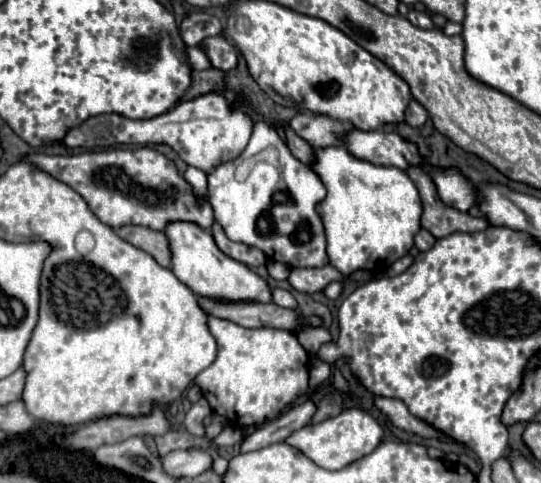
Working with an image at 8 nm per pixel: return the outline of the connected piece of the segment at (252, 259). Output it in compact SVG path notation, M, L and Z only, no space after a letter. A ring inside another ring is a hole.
M213 223L213 237L215 237L217 247L225 255L229 255L229 257L233 257L233 259L237 259L237 261L241 261L241 263L245 263L249 267L257 267L257 265L265 265L267 263L267 257L265 257L263 251L259 251L255 247L249 247L249 245L243 245L243 243L231 241L225 235L225 231L223 231L223 227L219 223Z

